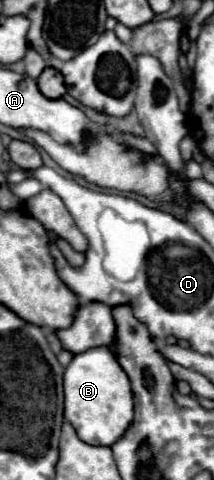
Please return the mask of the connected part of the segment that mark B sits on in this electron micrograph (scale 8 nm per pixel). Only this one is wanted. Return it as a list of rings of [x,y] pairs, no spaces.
[[[95,347],[71,359],[63,375],[63,395],[65,419],[75,427],[79,439],[85,443],[109,447],[119,439],[119,435],[123,435],[127,423],[133,419],[131,383],[127,383],[127,375],[123,375],[123,369],[107,347]]]

